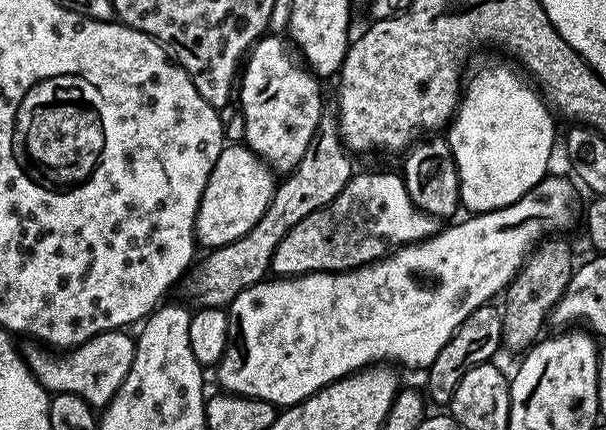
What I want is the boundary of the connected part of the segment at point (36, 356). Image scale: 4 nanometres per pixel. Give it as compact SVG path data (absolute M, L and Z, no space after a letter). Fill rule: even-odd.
M111 329L105 333L99 333L90 338L86 343L76 346L64 352L56 352L48 347L41 347L39 344L29 344L29 349L23 350L22 356L24 362L28 364L29 371L36 376L36 382L44 389L47 389L49 394L57 393L73 393L81 396L82 399L89 404L91 409L102 411L114 399L114 395L122 387L122 383L126 379L126 375L130 371L130 363L134 363L134 351L136 343L133 334L124 329Z

